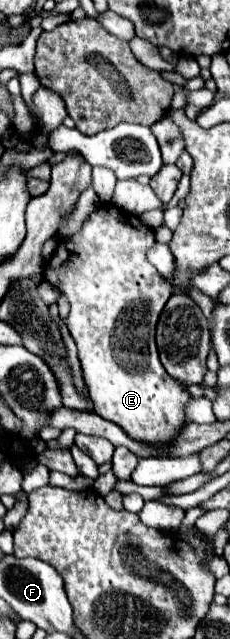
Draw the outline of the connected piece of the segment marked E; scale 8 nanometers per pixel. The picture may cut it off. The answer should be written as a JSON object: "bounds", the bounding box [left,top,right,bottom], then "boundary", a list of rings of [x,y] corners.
{"bounds":[43,205,189,445],"boundary":[[[101,205],[97,207],[97,211],[93,211],[81,225],[81,229],[63,239],[55,253],[51,255],[51,259],[47,261],[47,267],[43,269],[43,279],[49,281],[53,287],[57,287],[69,301],[69,315],[65,319],[75,343],[77,343],[77,351],[79,351],[79,361],[81,361],[81,369],[83,369],[83,379],[85,379],[85,385],[87,385],[87,391],[89,391],[89,399],[93,401],[95,405],[95,413],[117,423],[119,427],[123,427],[129,435],[133,435],[133,439],[141,439],[143,443],[153,443],[153,445],[165,445],[165,443],[171,443],[173,435],[177,435],[177,431],[185,425],[185,415],[183,415],[183,407],[189,399],[189,393],[185,391],[185,387],[181,383],[177,383],[175,379],[171,379],[165,371],[165,367],[161,367],[161,361],[159,361],[159,353],[157,353],[157,345],[155,345],[155,325],[157,325],[157,319],[167,303],[167,299],[171,297],[173,293],[173,285],[147,261],[147,249],[155,245],[155,233],[153,229],[149,229],[147,225],[141,223],[139,217],[135,215],[125,215],[125,211],[117,209],[115,205]]]}

